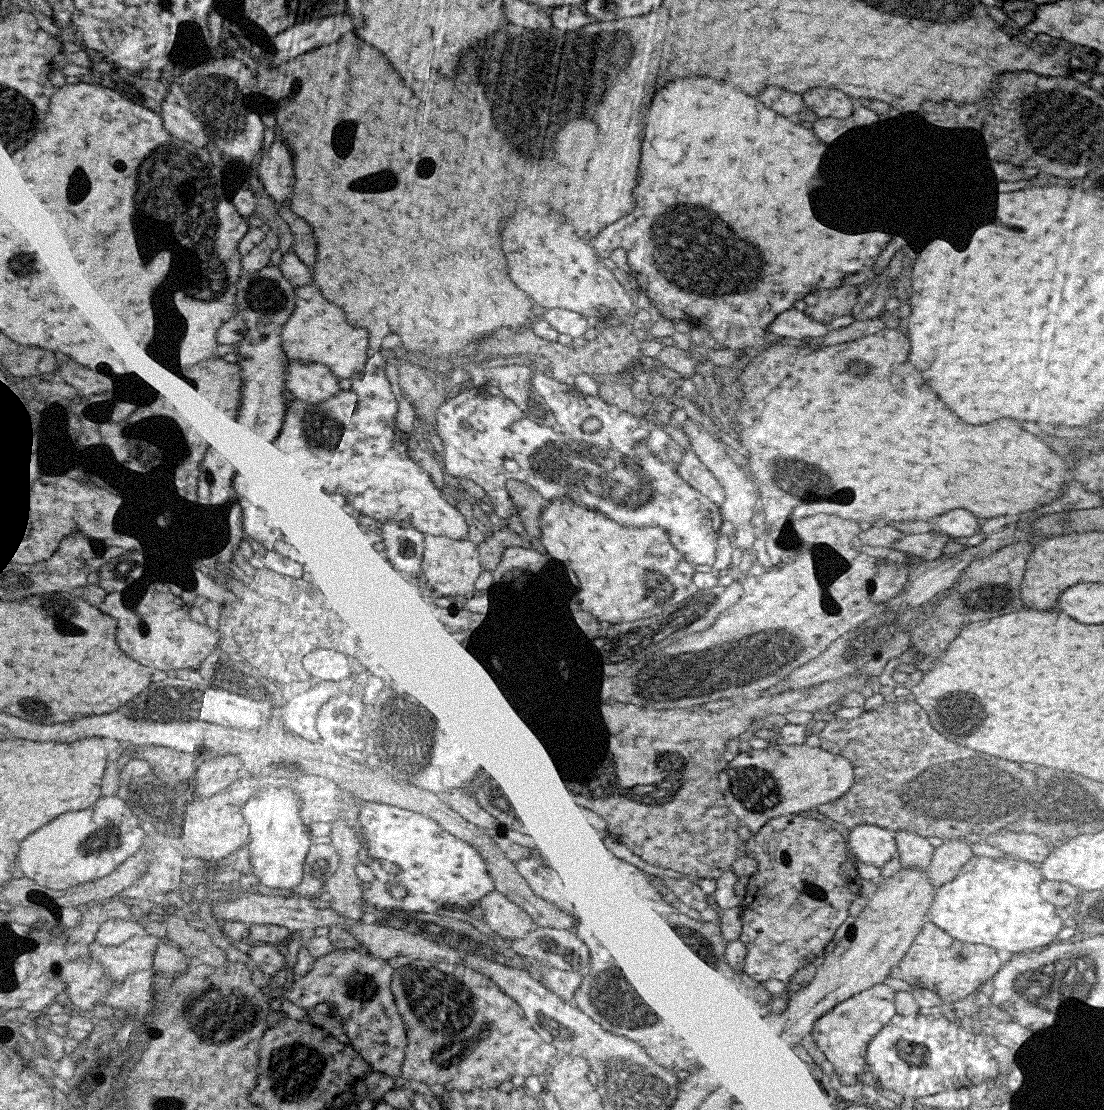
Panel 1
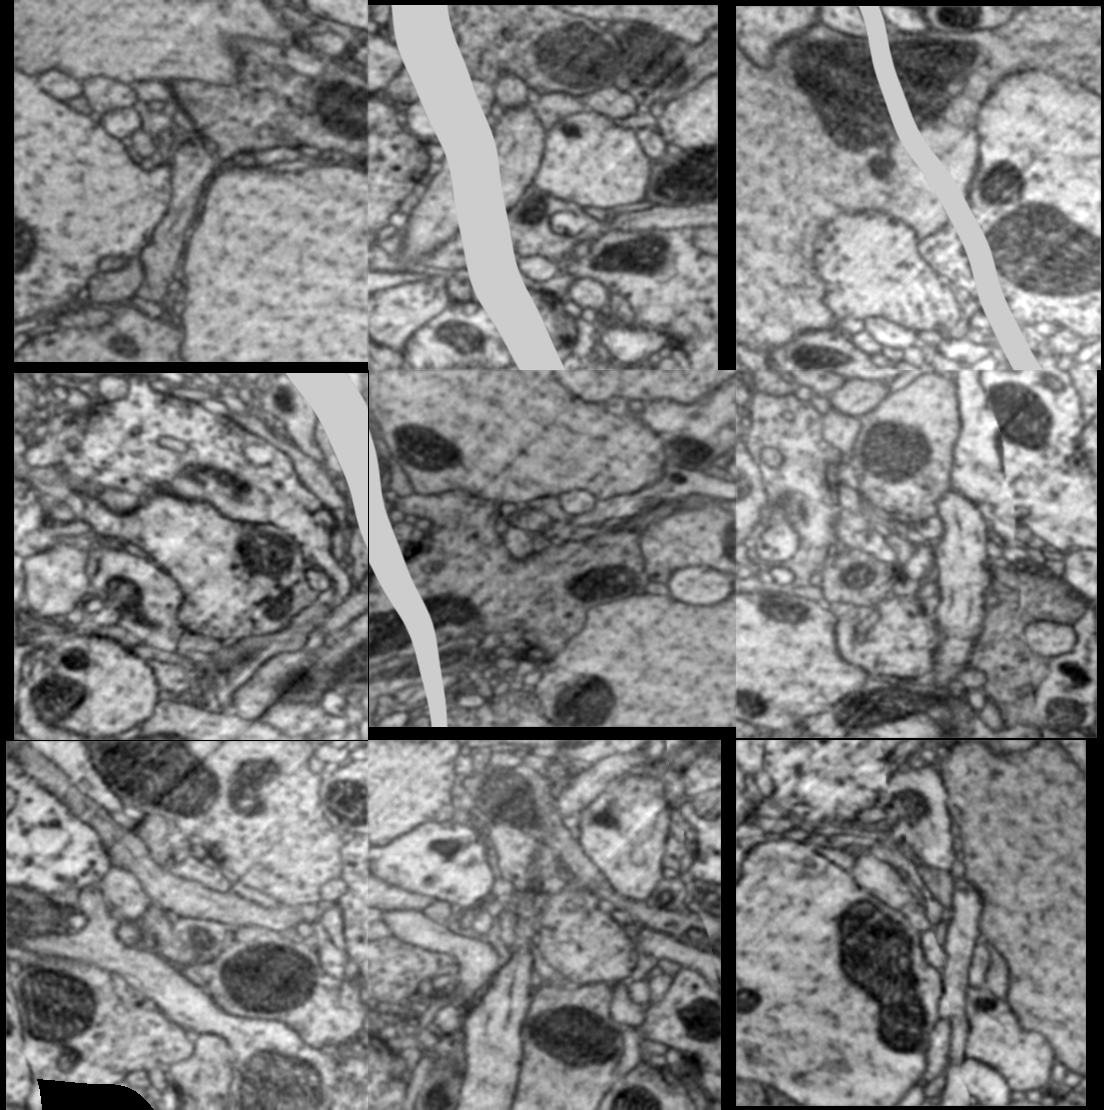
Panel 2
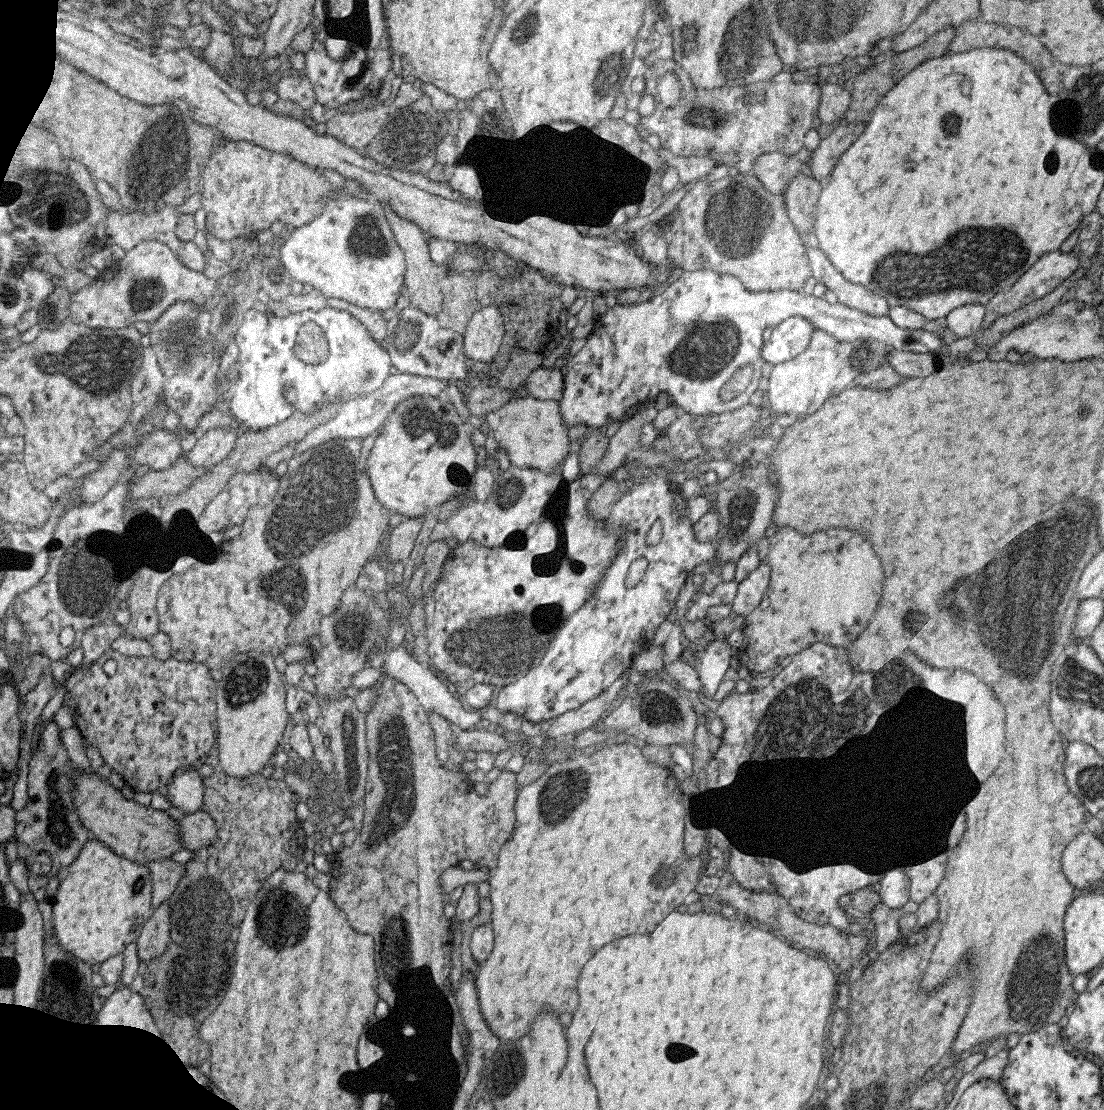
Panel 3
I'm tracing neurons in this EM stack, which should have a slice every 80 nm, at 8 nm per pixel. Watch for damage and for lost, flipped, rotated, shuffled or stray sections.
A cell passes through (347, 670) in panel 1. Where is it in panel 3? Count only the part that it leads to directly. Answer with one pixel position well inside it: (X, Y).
(484, 335)

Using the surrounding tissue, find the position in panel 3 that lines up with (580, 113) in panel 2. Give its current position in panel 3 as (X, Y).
(147, 903)

